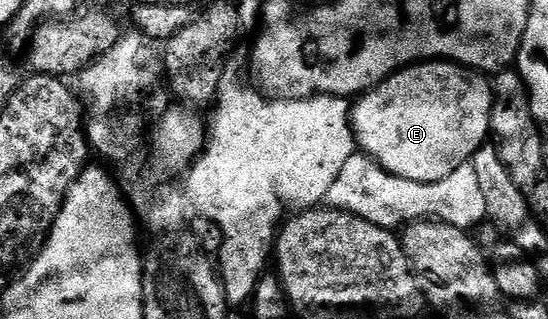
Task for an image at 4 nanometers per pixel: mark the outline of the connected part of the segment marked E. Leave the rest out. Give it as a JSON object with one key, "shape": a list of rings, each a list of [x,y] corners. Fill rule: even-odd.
{"shape":[[[416,63],[400,69],[398,73],[391,74],[387,80],[373,89],[368,89],[354,102],[350,118],[356,146],[371,160],[377,162],[386,173],[392,173],[401,179],[409,179],[417,183],[437,183],[453,175],[453,171],[457,171],[472,160],[471,156],[482,147],[483,141],[485,145],[491,132],[491,87],[486,80],[482,81],[479,77],[482,76],[478,72],[468,71],[464,66],[454,63]]]}

